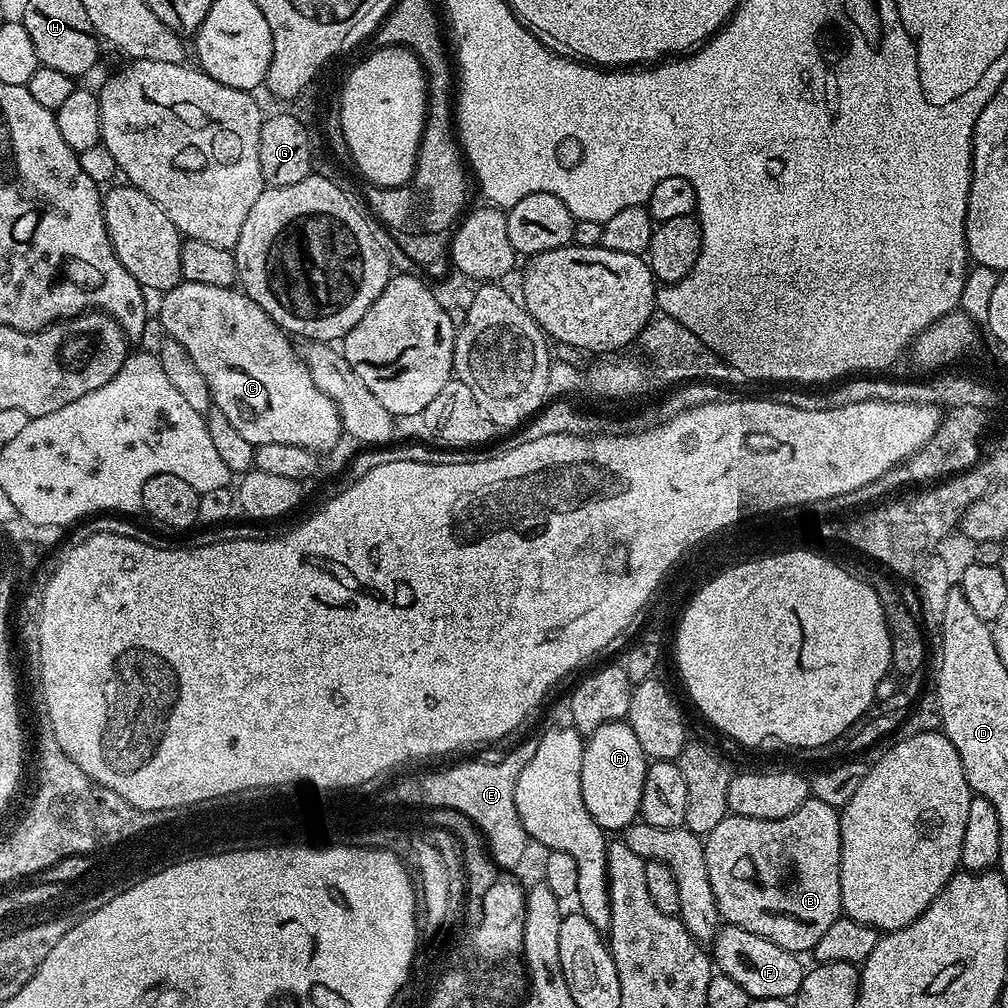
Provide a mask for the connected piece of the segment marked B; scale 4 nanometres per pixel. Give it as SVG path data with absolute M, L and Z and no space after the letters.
M809 798L794 814L786 814L786 818L774 818L773 820L759 820L758 818L746 818L745 816L725 816L714 830L710 830L704 840L704 853L706 854L706 870L710 874L710 886L714 890L716 905L721 917L727 923L734 926L742 926L742 930L750 930L750 934L758 934L774 946L782 946L788 952L797 954L811 953L815 949L818 938L830 930L830 926L840 919L842 909L840 907L840 812L835 808L826 806L826 802L818 802Z

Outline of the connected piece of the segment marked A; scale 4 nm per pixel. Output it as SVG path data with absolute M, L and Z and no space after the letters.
M624 720L598 726L584 741L582 754L582 802L590 810L590 818L598 822L605 833L619 833L640 816L642 786L650 761L634 730Z

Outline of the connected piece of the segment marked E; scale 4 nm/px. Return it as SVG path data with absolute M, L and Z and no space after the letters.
M530 738L522 741L513 752L506 753L497 764L472 760L469 764L456 764L441 772L432 772L421 779L423 803L432 808L449 808L452 812L461 812L466 819L473 820L488 839L493 862L500 868L516 868L523 862L530 841L514 806L514 786L526 762L534 758L535 749L536 740Z

